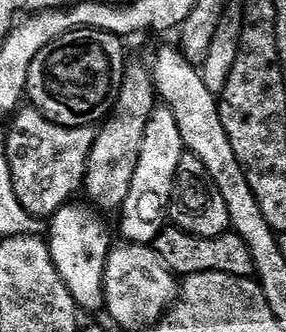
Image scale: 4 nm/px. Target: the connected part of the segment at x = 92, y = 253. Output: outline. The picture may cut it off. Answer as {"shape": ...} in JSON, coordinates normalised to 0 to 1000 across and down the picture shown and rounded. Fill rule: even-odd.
{"shape":[[[241,608],[178,648],[161,732],[175,753],[185,801],[238,867],[283,937],[353,943],[367,931],[360,831],[371,828],[374,771],[392,750],[385,699],[346,636],[304,611]]]}

